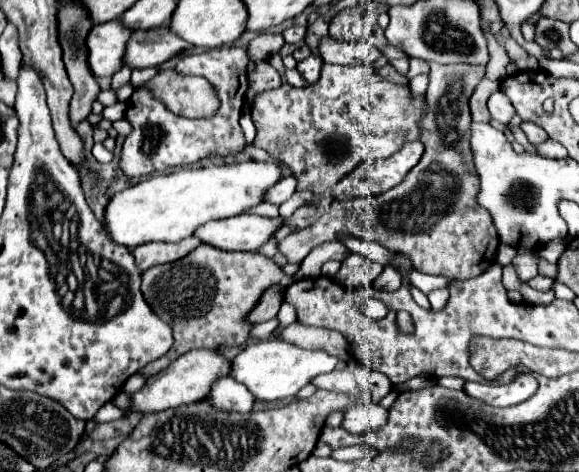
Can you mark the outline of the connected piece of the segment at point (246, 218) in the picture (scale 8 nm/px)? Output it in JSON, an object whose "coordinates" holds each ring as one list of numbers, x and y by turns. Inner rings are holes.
{"coordinates":[[239,214,225,220,211,220,199,226,193,236,219,250,257,250,281,224,281,218,271,220,253,214]]}

